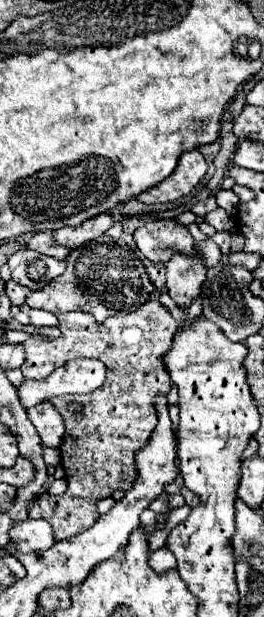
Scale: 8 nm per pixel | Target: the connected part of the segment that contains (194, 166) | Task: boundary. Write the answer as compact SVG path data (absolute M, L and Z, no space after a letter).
M193 149L191 153L183 153L175 173L171 173L171 177L167 177L167 181L153 185L151 189L147 189L147 193L137 195L137 199L141 203L175 201L175 199L191 193L191 189L203 179L205 173L207 173L205 157L201 155L199 149Z

